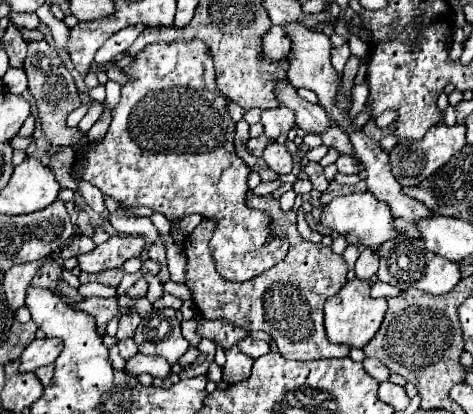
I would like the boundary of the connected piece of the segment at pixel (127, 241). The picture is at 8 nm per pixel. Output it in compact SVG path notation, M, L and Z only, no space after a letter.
M114 234L104 244L96 246L92 252L80 254L78 266L82 272L102 272L102 270L118 268L128 258L140 256L142 250L144 250L144 238L142 236Z

